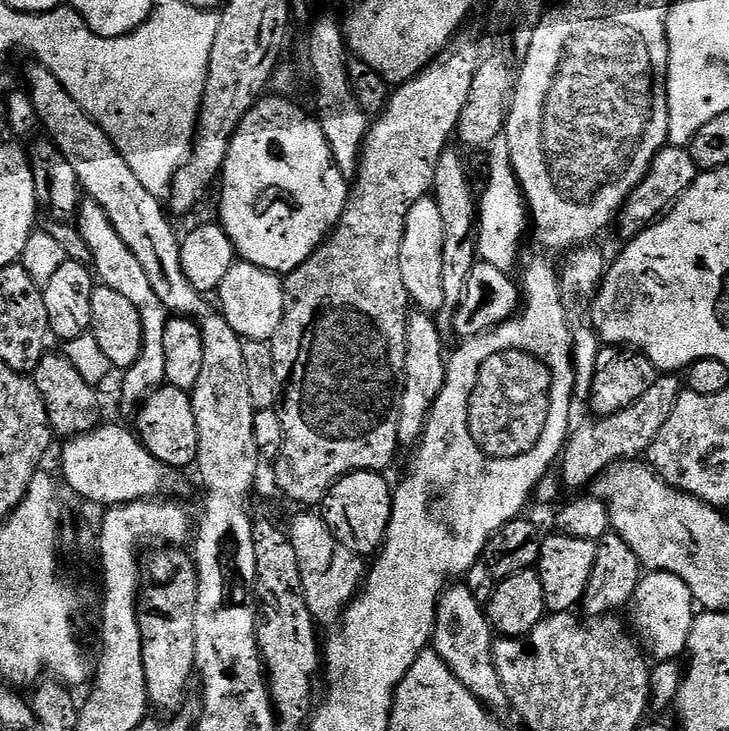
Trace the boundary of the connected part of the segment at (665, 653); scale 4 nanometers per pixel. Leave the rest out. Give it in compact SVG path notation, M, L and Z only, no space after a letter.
M669 572L647 573L634 594L633 608L635 633L655 661L674 662L687 653L698 612L693 592L684 579Z

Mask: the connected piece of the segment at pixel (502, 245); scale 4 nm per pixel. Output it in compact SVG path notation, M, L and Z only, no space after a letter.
M509 167L496 169L483 196L478 202L477 253L483 263L498 266L510 272L518 258L520 244L526 228L530 226L530 213L523 188L516 173Z

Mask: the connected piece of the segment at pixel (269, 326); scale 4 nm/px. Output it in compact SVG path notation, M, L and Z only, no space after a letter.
M247 262L232 265L230 274L220 283L218 297L224 311L223 323L245 341L271 341L283 325L285 314L284 280L275 272L268 272Z

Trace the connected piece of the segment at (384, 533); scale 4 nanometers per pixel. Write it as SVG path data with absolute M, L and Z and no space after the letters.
M355 471L346 476L342 476L339 481L326 493L326 499L323 501L324 509L322 515L324 521L328 523L328 528L347 548L354 550L359 556L372 558L383 549L385 541L388 538L388 524L392 521L392 499L394 497L394 488L386 475L379 471Z

